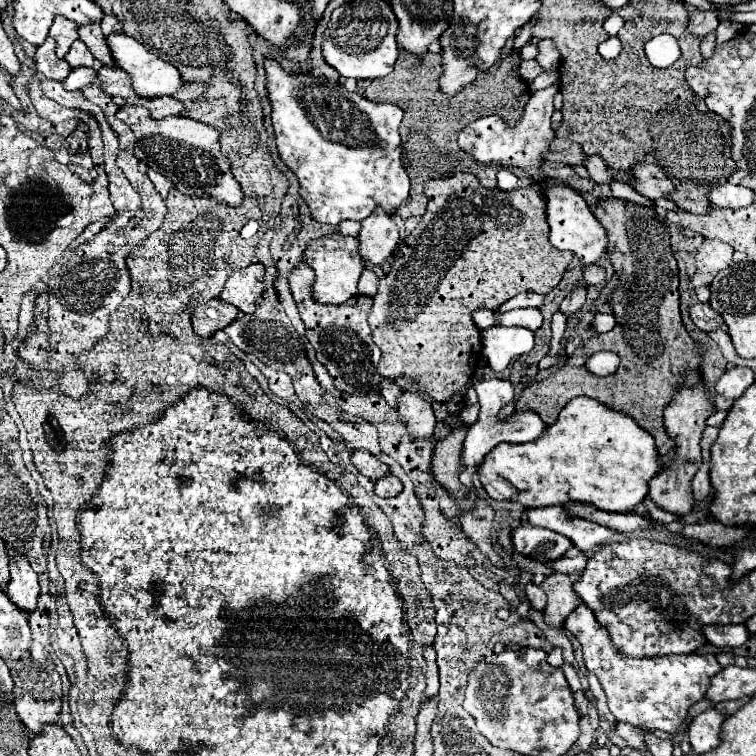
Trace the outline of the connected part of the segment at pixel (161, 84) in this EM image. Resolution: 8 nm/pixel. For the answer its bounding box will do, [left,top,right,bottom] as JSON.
[106,34,192,98]

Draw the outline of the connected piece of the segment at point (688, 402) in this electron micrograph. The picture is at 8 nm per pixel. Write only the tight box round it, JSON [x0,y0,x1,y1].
[648,386,716,516]

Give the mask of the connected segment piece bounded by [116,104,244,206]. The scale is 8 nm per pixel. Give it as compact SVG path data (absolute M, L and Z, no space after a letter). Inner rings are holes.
M128 104L122 106L116 116L122 122L126 122L136 136L134 156L140 162L144 162L148 168L170 176L170 180L174 180L174 186L182 194L192 198L210 196L218 204L226 204L226 206L242 204L242 198L244 198L242 186L232 176L228 158L220 152L220 132L216 128L186 116L168 116L164 120L152 120L146 108L128 106ZM226 184L232 184L232 186L226 188Z

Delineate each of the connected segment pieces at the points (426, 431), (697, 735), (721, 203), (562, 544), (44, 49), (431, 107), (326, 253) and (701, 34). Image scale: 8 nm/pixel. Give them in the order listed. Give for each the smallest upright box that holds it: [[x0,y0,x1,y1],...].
[[398,390,436,440],[688,708,724,754],[708,184,754,208],[512,522,574,564],[34,38,72,82],[364,50,530,220],[304,232,364,304],[688,10,720,40]]

